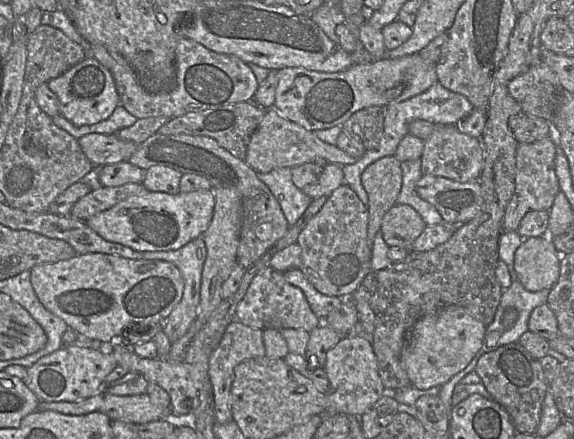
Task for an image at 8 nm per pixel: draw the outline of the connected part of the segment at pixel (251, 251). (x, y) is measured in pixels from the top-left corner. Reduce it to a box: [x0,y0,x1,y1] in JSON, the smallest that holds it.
[128,132,289,269]

